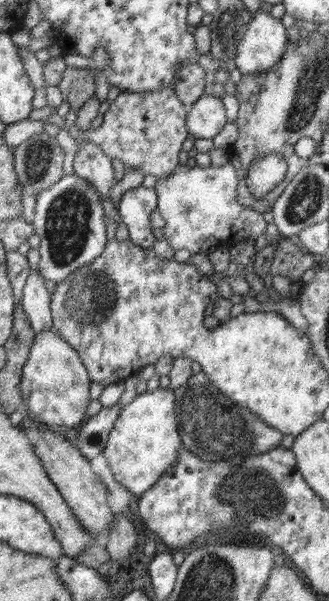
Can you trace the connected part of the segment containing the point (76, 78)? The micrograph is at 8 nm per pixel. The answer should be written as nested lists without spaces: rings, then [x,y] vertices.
[[[66,67],[58,88],[63,96],[63,102],[68,102],[71,108],[78,112],[79,108],[95,96],[95,77],[89,69]]]

